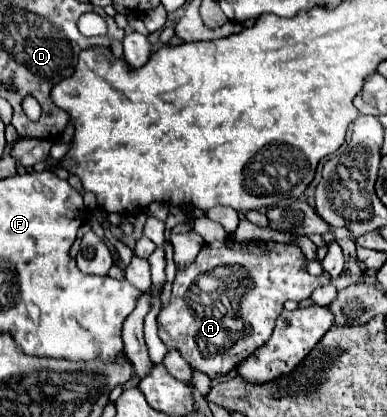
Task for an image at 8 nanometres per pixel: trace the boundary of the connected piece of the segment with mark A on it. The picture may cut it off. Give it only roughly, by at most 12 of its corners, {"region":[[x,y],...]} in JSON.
{"region":[[270,240],[204,244],[160,340],[210,378],[266,344],[328,276]]}

